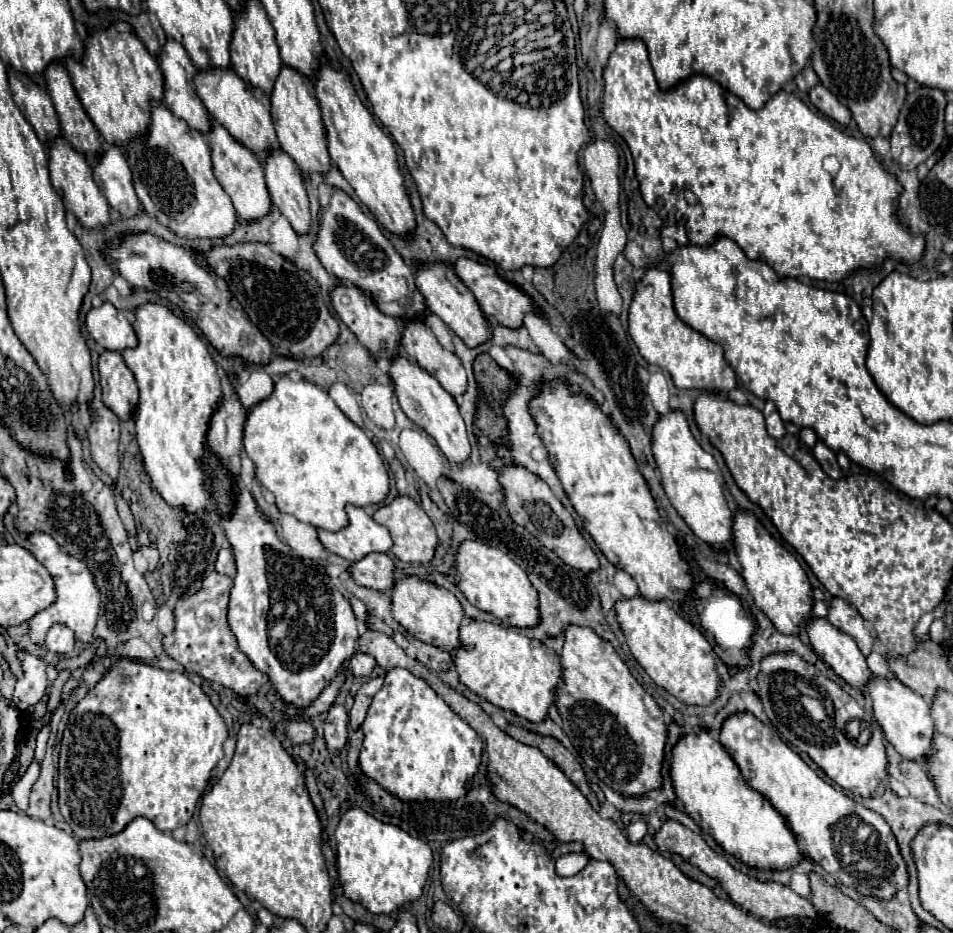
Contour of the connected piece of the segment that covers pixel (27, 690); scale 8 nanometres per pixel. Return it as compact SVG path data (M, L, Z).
M22 649L18 651L18 657L24 667L24 677L18 679L12 699L20 709L28 709L28 707L40 703L40 699L44 697L44 691L48 685L46 663L40 661L38 657L34 657L32 653L22 651Z

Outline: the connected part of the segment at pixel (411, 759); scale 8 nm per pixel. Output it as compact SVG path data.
M408 669L386 673L386 683L376 693L362 731L362 771L402 801L456 801L466 793L464 785L480 765L478 733Z

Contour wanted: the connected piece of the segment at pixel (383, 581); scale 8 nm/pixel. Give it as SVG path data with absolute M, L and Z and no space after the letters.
M370 553L350 567L358 585L374 591L390 591L396 585L396 563L384 553Z

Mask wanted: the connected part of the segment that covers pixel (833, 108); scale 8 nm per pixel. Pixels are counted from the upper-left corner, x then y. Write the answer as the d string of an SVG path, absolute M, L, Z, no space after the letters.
M818 83L816 87L812 87L812 89L808 91L808 95L810 95L812 105L814 105L818 111L822 111L826 117L834 119L834 121L840 123L840 125L848 125L848 123L850 123L852 115L850 115L850 111L848 111L848 107L844 107L822 83Z

